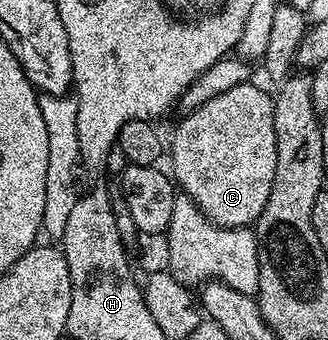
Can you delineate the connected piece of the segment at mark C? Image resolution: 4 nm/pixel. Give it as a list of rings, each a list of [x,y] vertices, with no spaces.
[[[247,81],[228,89],[228,93],[220,93],[220,97],[212,97],[212,101],[208,101],[208,105],[200,105],[200,109],[189,112],[183,119],[186,120],[179,125],[174,140],[168,143],[168,159],[170,155],[170,163],[174,166],[172,178],[180,188],[181,194],[185,198],[191,199],[208,216],[215,227],[249,228],[260,217],[260,213],[264,209],[264,201],[268,201],[268,193],[272,193],[272,177],[276,177],[276,129],[274,128],[274,101],[271,92],[261,91],[254,81]]]

